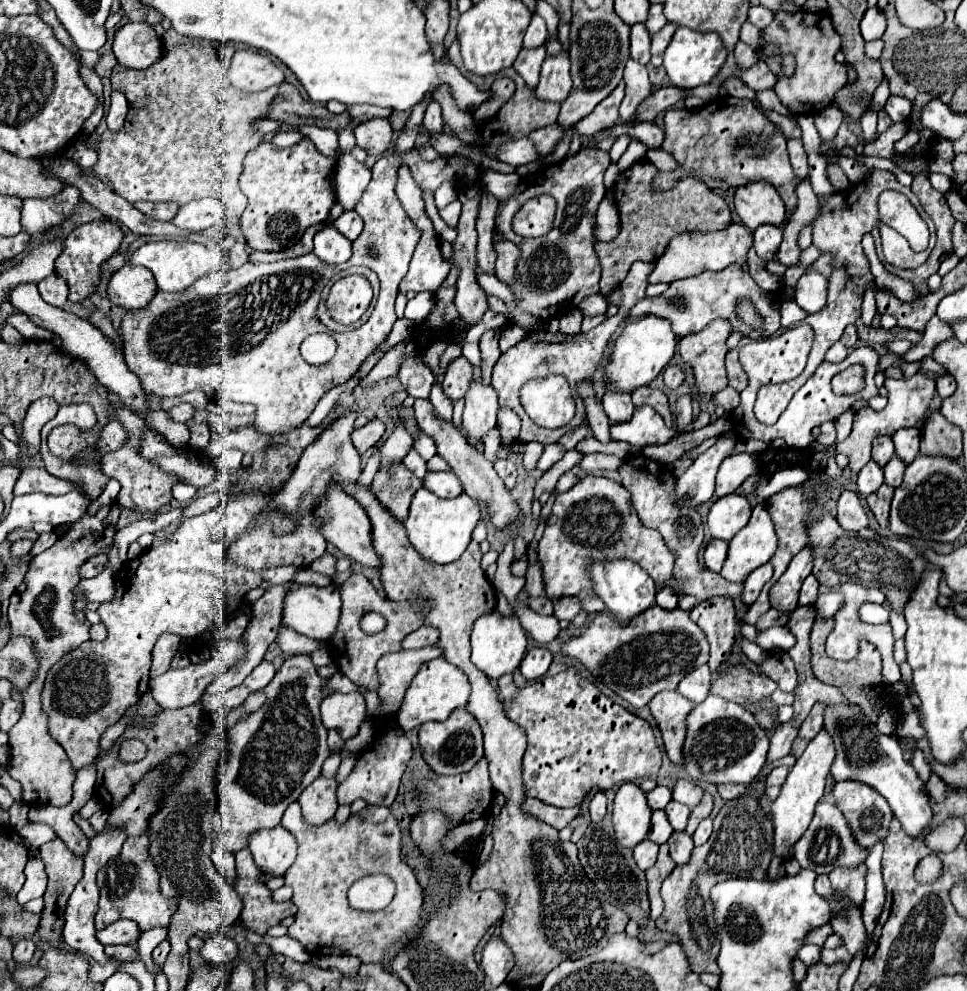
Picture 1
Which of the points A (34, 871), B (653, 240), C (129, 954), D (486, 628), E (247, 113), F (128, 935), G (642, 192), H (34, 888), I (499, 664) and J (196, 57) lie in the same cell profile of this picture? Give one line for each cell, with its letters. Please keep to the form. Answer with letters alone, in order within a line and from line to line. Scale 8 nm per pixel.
A H
B G
C
D I
E J
F

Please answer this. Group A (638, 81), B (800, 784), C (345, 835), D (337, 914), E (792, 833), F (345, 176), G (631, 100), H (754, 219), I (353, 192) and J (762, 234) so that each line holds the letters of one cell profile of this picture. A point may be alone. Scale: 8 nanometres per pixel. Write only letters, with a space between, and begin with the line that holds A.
A G
B E
C D
F I
H
J

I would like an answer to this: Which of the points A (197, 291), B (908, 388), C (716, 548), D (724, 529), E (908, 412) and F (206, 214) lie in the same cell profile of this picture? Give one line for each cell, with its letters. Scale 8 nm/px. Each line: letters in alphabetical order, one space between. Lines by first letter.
A
B E
C
D
F

